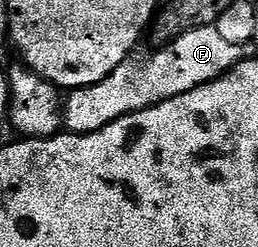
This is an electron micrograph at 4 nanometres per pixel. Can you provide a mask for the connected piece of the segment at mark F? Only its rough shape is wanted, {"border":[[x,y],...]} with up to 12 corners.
{"border":[[195,26],[74,90],[63,126],[90,134],[214,82],[242,61]]}

